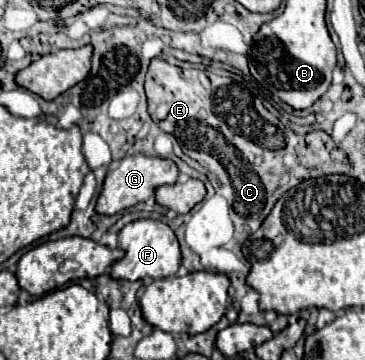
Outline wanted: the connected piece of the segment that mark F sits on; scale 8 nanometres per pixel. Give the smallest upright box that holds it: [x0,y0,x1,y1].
[112,219,180,281]

